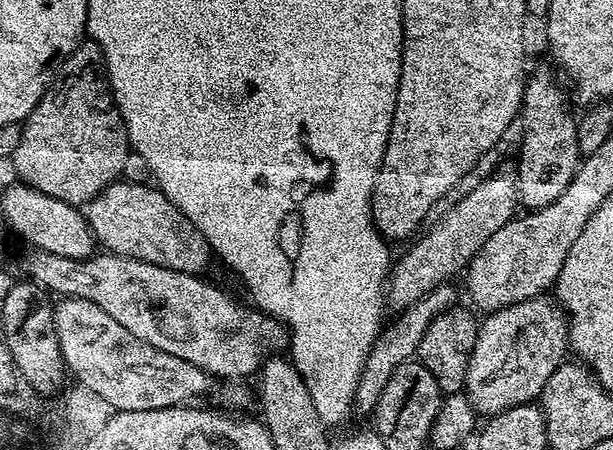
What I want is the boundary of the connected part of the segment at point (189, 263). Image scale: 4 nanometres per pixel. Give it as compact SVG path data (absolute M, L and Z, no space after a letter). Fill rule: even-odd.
M124 180L122 184L111 185L86 206L85 216L98 244L108 245L106 248L112 254L196 275L206 274L207 264L213 261L211 244L205 235L185 219L183 212L159 188L150 184Z

